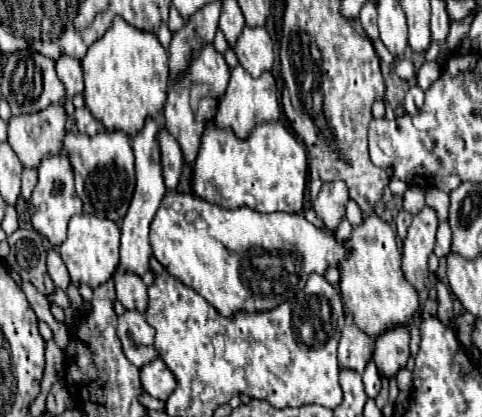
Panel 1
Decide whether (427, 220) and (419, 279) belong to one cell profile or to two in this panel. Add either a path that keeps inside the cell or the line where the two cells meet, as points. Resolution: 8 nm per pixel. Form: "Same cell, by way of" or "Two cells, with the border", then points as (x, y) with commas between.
Same cell, by way of (433, 222), (419, 276)

